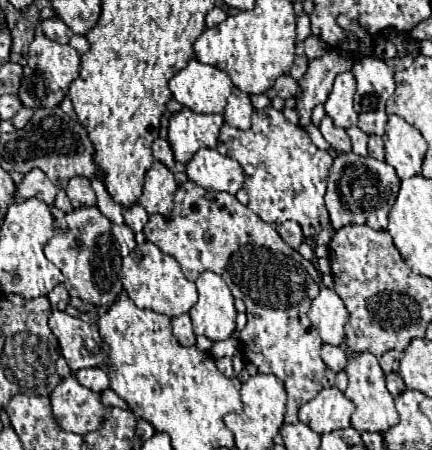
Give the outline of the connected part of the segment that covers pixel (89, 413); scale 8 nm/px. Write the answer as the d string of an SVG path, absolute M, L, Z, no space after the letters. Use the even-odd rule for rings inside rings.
M74 374L62 378L62 382L50 394L50 402L54 418L62 430L88 434L98 430L100 422L104 420L106 408L100 402L100 394L80 386Z

